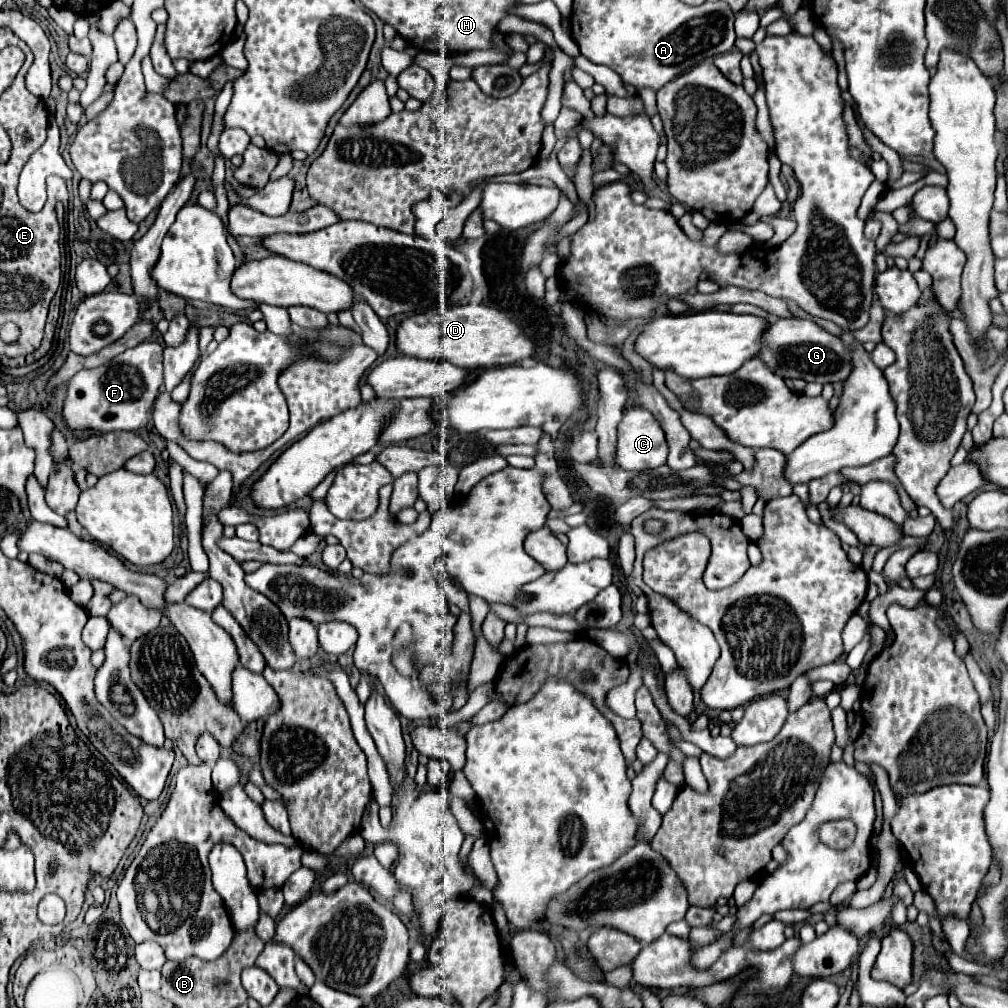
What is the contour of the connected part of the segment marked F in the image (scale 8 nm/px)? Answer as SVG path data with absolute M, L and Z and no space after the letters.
M142 342L100 368L80 370L66 388L62 418L72 432L140 432L152 422L152 406L162 386L162 346Z

